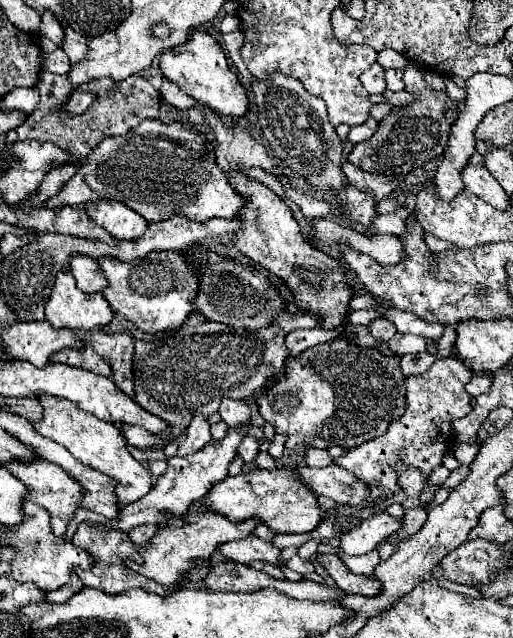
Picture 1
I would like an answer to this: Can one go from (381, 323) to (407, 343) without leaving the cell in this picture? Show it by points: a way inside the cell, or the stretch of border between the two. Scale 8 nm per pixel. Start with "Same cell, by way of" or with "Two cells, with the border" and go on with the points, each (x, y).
Two cells, with the border (397, 332), (396, 335), (388, 343), (389, 347), (393, 349), (394, 352), (397, 352), (397, 355)

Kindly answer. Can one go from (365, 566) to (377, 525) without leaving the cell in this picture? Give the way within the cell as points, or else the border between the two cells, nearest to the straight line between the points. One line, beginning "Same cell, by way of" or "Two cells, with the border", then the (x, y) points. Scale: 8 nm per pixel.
Two cells, with the border (340, 551), (345, 552), (347, 555), (350, 556), (359, 556), (362, 554), (368, 554), (368, 552), (373, 552), (376, 549)

